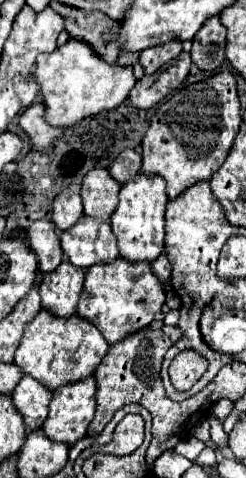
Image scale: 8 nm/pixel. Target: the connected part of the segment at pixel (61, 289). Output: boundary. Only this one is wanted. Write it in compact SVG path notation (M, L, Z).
M67 260L61 262L53 272L43 274L39 286L43 308L49 308L57 316L75 314L83 282L85 282L85 270L73 266Z

